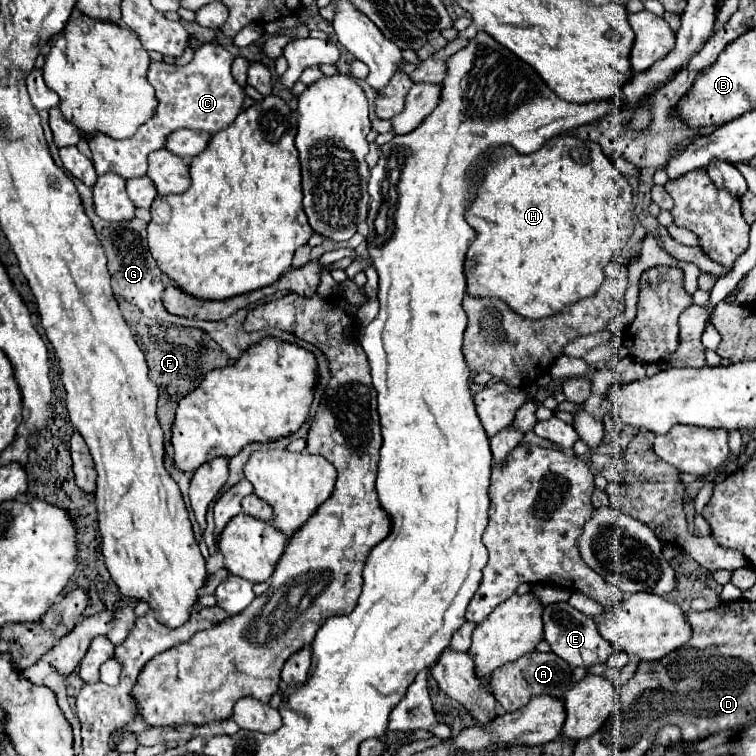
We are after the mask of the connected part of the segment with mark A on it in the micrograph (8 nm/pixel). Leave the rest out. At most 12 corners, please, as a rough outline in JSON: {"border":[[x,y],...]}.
{"border":[[527,653],[491,673],[505,711],[531,695],[563,697],[571,667],[555,653]]}

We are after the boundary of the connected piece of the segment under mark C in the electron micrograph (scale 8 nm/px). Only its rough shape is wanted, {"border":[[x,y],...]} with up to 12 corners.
{"border":[[201,45],[185,67],[153,63],[155,117],[129,139],[89,139],[97,173],[147,173],[183,127],[209,133],[239,115],[233,55]]}

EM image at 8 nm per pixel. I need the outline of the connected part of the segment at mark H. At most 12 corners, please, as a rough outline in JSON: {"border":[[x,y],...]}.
{"border":[[569,133],[491,149],[467,293],[527,319],[593,295],[631,185]]}

